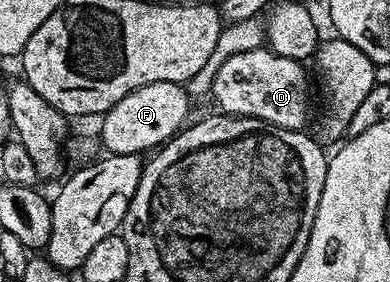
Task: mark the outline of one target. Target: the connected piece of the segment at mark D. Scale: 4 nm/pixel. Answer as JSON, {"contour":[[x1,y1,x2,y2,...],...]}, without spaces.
{"contour":[[262,46,251,51,243,51,231,55,217,74,215,74,211,96,219,104,222,113,233,116,255,117,267,121,271,125,281,126,282,129,300,131,305,125,309,112,309,84,306,68,300,61,278,55,270,48]]}

